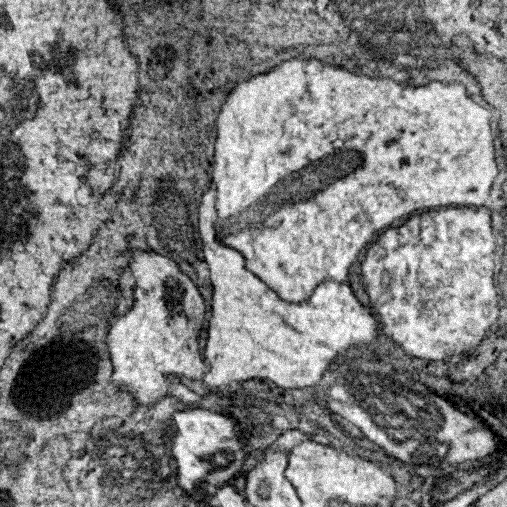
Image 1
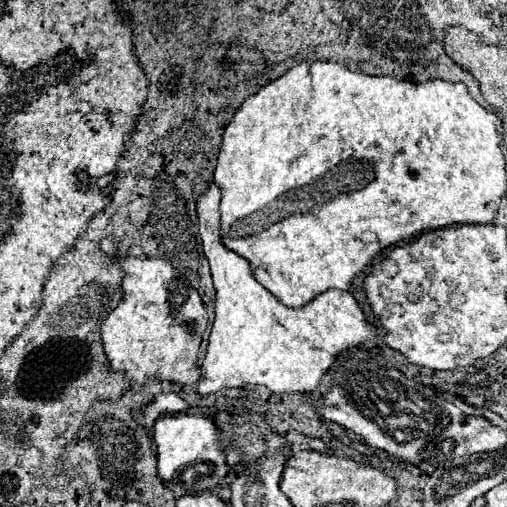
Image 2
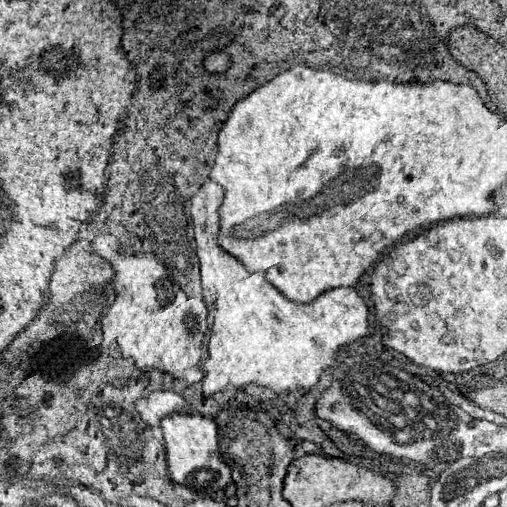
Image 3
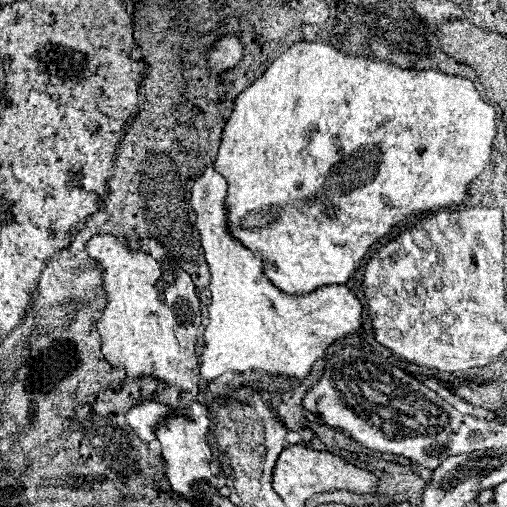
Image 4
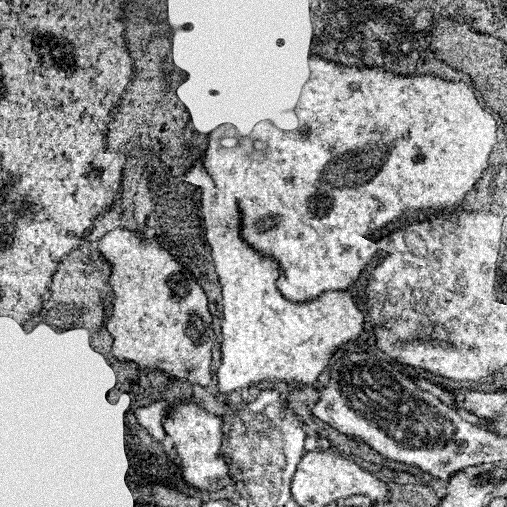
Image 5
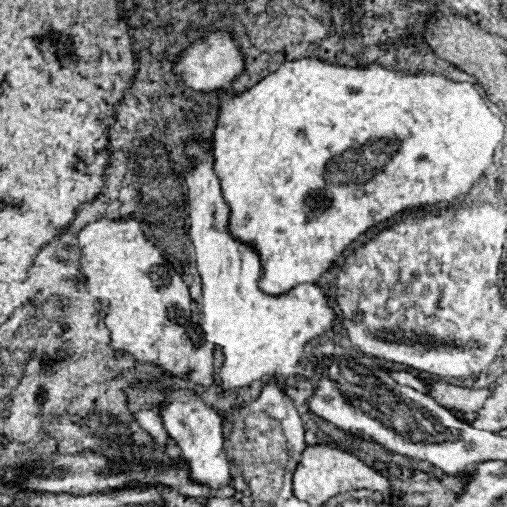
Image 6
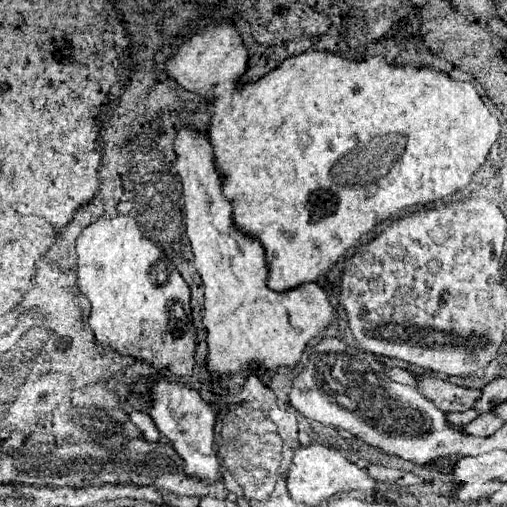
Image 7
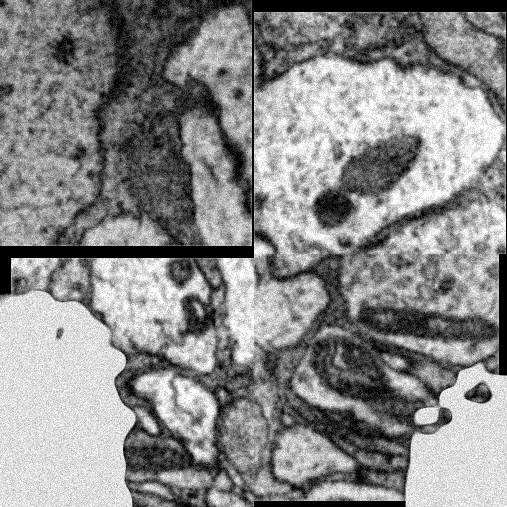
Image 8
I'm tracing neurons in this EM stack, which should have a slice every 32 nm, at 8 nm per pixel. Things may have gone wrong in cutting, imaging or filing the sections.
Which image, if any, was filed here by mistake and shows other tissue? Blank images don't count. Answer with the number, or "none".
none

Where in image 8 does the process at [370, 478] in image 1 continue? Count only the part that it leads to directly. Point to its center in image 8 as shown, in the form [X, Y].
[302, 456]

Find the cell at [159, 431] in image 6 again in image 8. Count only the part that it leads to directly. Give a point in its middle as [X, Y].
[149, 422]

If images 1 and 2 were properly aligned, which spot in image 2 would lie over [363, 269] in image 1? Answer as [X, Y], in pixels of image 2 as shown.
[371, 283]

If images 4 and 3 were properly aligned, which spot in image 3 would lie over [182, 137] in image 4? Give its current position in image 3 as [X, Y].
[177, 145]

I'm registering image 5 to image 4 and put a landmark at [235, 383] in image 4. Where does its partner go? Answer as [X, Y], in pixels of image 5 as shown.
[250, 397]

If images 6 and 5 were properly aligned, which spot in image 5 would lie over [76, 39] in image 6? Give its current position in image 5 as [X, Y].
[74, 43]

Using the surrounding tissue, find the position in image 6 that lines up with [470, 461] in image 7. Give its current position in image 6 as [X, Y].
[499, 465]

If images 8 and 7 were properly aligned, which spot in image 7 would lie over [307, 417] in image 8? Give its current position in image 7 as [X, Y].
[321, 434]

